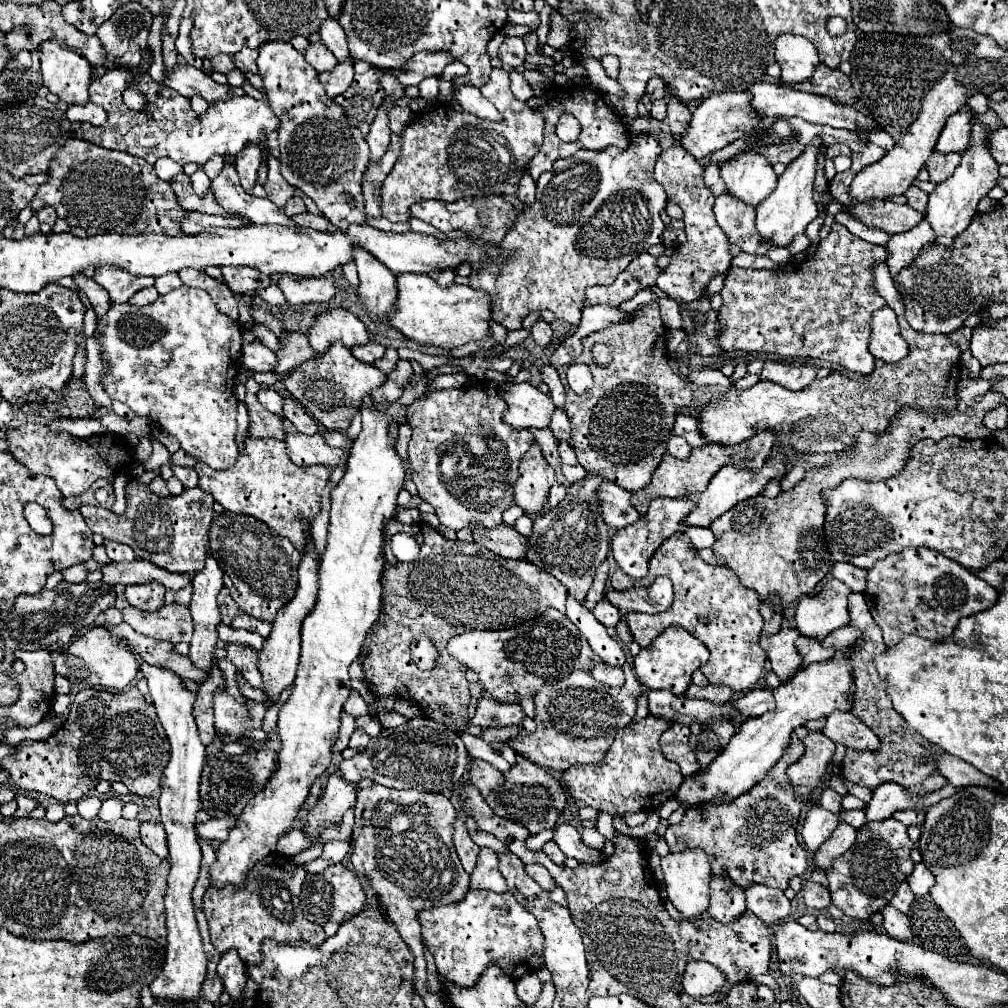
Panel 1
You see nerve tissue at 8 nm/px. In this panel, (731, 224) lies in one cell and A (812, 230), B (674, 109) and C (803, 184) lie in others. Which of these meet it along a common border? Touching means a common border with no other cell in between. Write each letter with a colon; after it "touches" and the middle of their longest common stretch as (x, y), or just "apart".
A: apart
B: apart
C: touches (759, 231)

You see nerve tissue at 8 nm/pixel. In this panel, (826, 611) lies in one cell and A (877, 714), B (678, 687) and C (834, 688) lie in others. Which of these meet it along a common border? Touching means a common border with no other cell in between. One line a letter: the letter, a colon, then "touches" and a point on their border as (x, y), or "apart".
A: touches (848, 607)
B: apart
C: apart

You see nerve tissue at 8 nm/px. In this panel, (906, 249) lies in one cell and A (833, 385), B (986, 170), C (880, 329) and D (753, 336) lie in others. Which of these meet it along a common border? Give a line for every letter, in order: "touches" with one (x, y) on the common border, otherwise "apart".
A: touches (889, 271)
B: touches (931, 228)
C: apart
D: touches (888, 251)

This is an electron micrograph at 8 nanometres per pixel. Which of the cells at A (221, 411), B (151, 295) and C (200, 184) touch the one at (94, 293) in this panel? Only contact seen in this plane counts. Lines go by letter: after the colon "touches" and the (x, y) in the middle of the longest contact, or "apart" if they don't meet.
A: touches (106, 312)
B: apart
C: apart

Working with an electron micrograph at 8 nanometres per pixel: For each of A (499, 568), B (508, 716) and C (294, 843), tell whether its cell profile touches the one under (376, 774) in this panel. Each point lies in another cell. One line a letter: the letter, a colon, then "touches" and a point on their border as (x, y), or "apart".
A: touches (440, 723)
B: apart
C: apart

